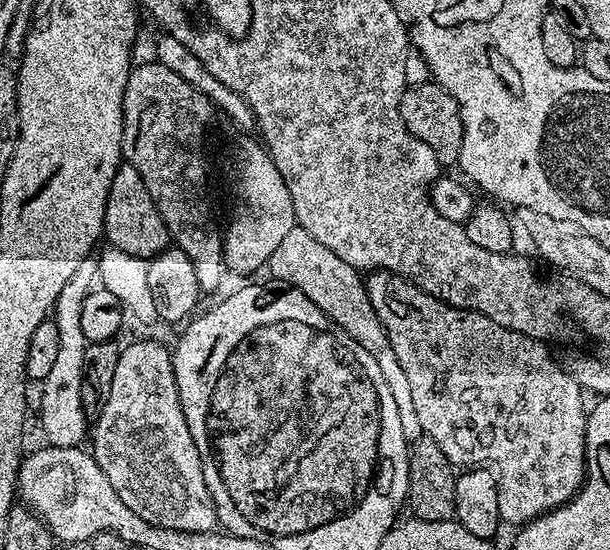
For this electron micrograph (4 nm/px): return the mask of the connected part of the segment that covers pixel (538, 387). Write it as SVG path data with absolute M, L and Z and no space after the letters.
M375 271L366 278L367 294L373 303L373 307L377 311L377 315L381 319L381 323L385 327L385 335L389 339L389 343L393 347L393 352L397 355L397 360L401 363L401 371L405 371L409 382L409 388L413 395L413 404L417 411L417 419L423 428L423 435L430 437L431 440L437 440L437 417L451 417L451 403L461 403L461 393L467 393L475 387L481 387L483 381L487 381L487 389L495 389L495 383L515 383L515 457L512 461L519 461L519 475L527 477L527 493L525 499L519 499L515 495L515 464L509 462L507 473L505 473L505 487L499 487L499 516L504 522L519 521L518 523L526 523L534 521L537 517L542 517L544 513L551 512L558 505L563 505L578 493L579 488L583 485L583 478L587 475L587 447L585 441L585 427L587 426L588 402L583 402L585 398L584 390L575 382L574 372L562 369L555 362L555 357L546 349L542 340L534 337L526 337L512 329L501 327L501 323L493 323L493 319L489 319L485 315L475 312L473 309L454 309L452 305L448 305L446 301L440 301L438 297L429 295L425 291L421 291L421 287L417 287L411 281L405 281L401 277L394 276L386 271Z

